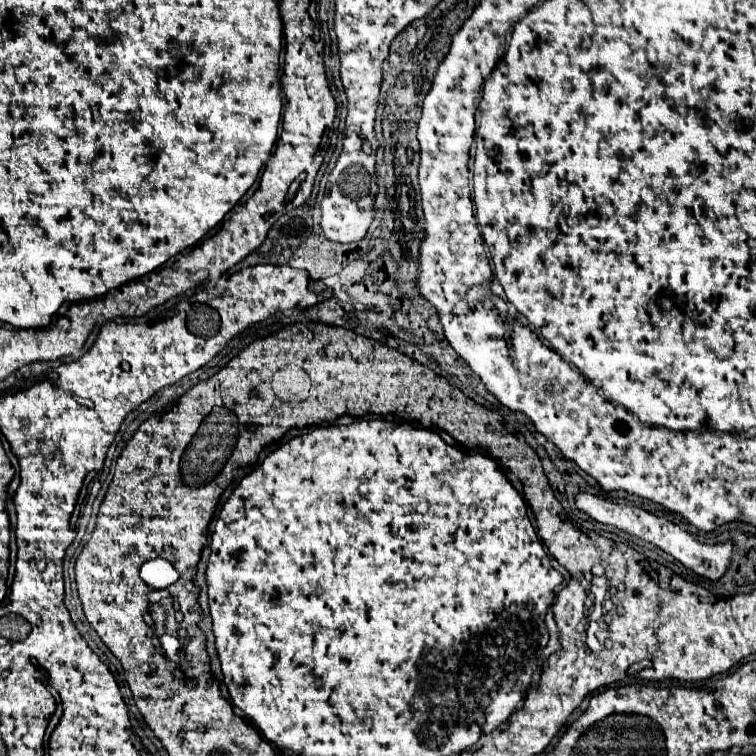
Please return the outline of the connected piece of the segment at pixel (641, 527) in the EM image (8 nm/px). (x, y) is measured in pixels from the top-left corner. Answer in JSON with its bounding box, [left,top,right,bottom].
[576,492,734,580]

